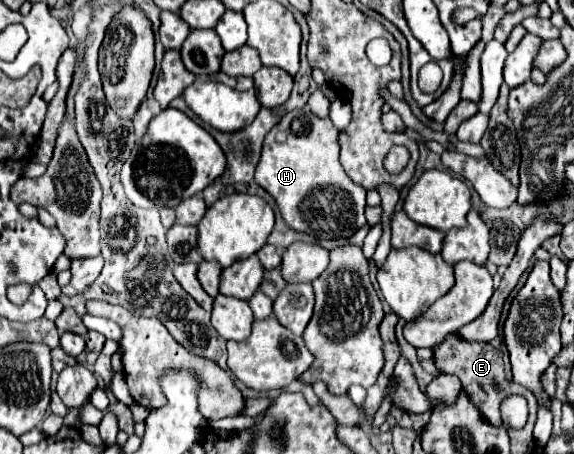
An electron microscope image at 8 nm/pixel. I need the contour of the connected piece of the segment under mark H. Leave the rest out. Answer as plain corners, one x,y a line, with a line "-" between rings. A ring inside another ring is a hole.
309,109
289,111
265,137
261,161
255,171
255,181
277,201
277,207
285,223
295,229
313,235
315,239
343,239
351,237
367,221
363,215
365,209
365,189
353,183
339,163
339,129
331,123
329,117
321,119
-
275,135
287,135
285,141
279,141

